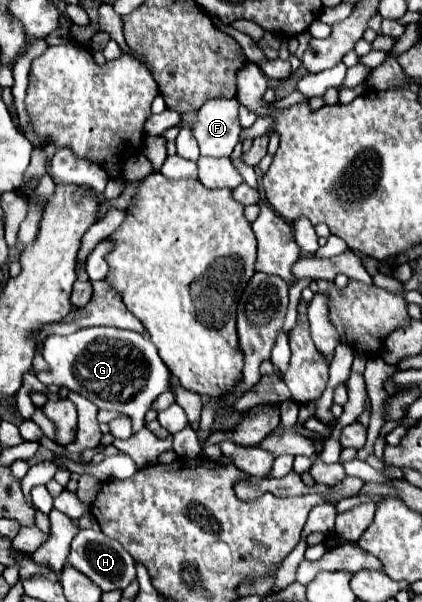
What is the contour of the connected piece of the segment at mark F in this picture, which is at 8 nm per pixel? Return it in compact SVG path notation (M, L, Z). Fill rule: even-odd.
M225 98L209 100L197 110L191 130L201 156L231 156L241 134L237 110L239 102Z

